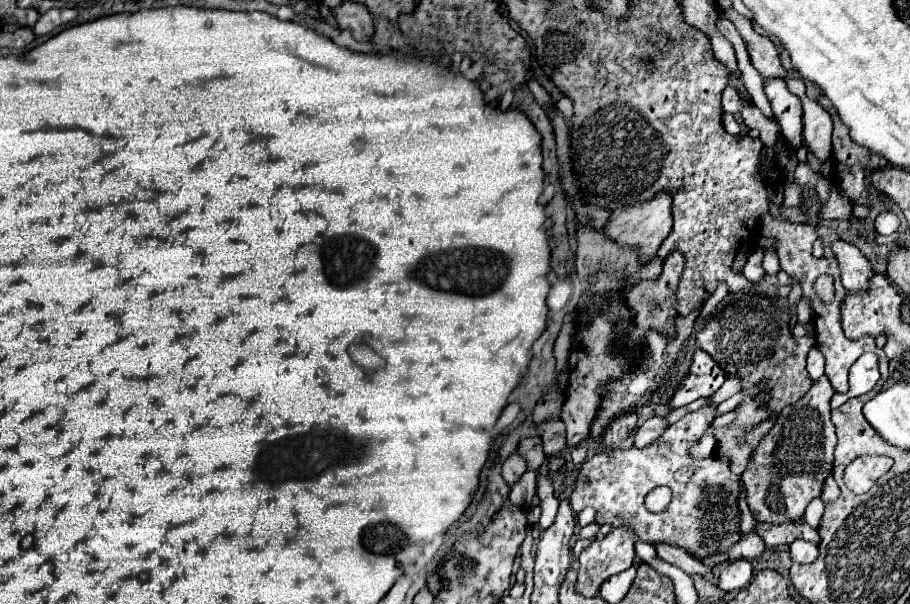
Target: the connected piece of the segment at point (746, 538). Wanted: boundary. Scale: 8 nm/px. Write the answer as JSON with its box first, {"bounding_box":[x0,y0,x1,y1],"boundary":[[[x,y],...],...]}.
{"bounding_box":[730,533,764,559],"boundary":[[[746,533],[730,547],[730,555],[732,559],[754,559],[756,555],[762,553],[762,549],[764,541],[754,533]]]}

